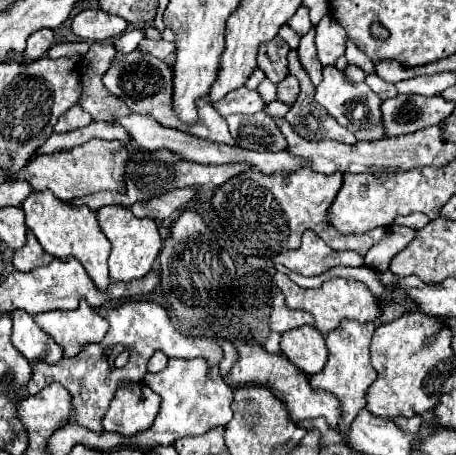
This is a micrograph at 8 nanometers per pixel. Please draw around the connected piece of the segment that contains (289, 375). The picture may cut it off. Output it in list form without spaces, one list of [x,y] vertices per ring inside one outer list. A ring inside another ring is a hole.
[[[235,341],[233,345],[235,345],[237,353],[239,353],[239,361],[233,365],[229,377],[225,377],[225,381],[227,381],[229,385],[233,385],[233,383],[249,383],[249,381],[267,385],[267,387],[285,403],[285,407],[287,407],[287,411],[289,411],[289,417],[291,417],[293,421],[325,417],[327,423],[329,423],[333,429],[337,429],[341,411],[339,411],[337,399],[335,399],[331,393],[313,391],[313,389],[309,387],[307,375],[301,373],[301,371],[299,371],[291,361],[287,361],[283,355],[271,355],[271,353],[267,353],[263,347],[257,347],[257,345],[251,345],[251,343],[239,343],[239,341]]]

